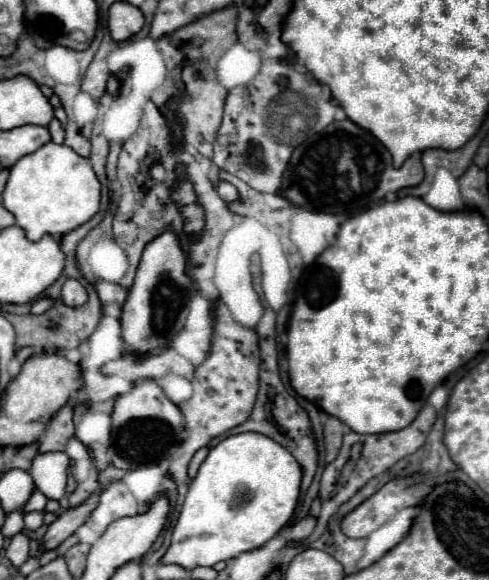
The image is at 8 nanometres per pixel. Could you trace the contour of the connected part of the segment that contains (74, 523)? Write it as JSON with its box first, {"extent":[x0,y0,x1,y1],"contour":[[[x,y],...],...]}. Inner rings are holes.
{"extent":[43,493,97,551],"contour":[[[97,493],[91,495],[83,505],[75,507],[75,509],[67,509],[65,513],[61,513],[49,527],[47,527],[47,533],[43,535],[43,547],[49,551],[49,549],[55,549],[59,547],[69,535],[73,535],[79,525],[85,523],[85,519],[89,517],[89,511],[93,511],[93,507],[97,505]]]}

